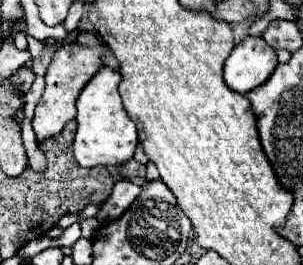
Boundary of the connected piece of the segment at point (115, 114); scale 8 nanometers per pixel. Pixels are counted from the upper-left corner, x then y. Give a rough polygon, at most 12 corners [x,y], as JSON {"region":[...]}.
{"region":[[102,67],[76,99],[82,167],[134,157],[138,133],[122,107],[120,73]]}

